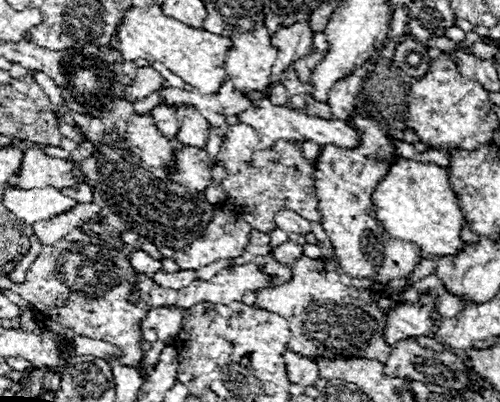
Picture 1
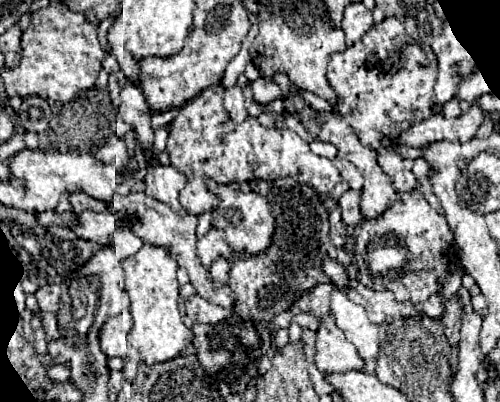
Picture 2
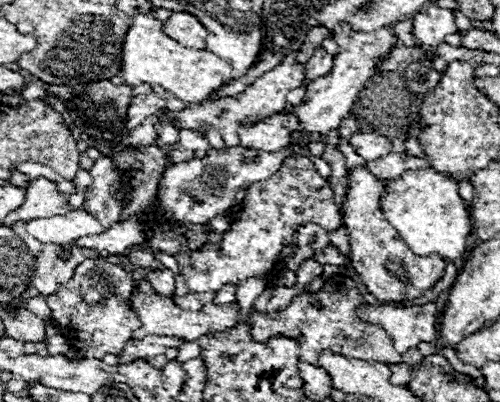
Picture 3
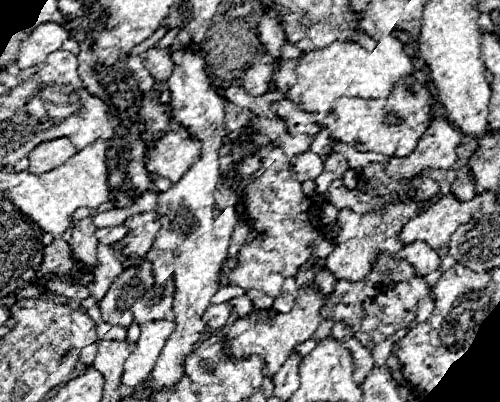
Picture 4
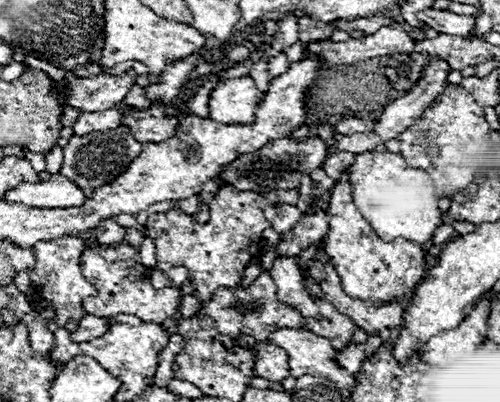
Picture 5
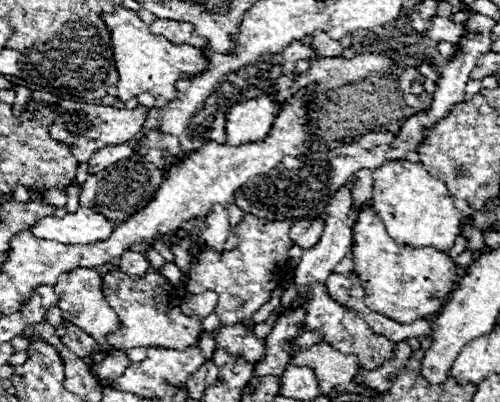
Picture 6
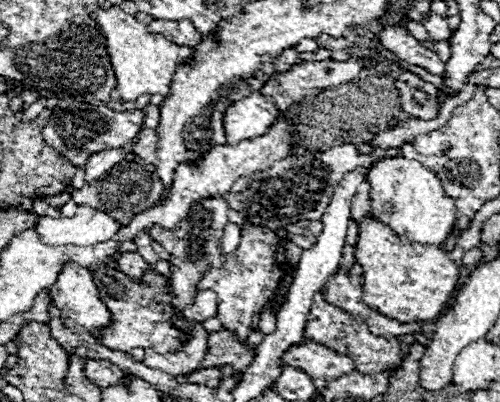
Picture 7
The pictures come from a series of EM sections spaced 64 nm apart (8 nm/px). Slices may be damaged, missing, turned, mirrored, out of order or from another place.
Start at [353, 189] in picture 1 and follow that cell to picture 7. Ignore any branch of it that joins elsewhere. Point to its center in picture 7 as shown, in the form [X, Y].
[413, 283]

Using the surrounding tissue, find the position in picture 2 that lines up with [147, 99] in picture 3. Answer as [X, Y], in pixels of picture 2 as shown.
[200, 314]

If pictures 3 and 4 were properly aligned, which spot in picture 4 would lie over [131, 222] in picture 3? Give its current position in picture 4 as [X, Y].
[184, 297]

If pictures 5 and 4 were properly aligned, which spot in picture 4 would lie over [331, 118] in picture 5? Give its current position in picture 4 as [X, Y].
[236, 89]

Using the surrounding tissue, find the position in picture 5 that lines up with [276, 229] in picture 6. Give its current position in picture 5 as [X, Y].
[252, 208]

